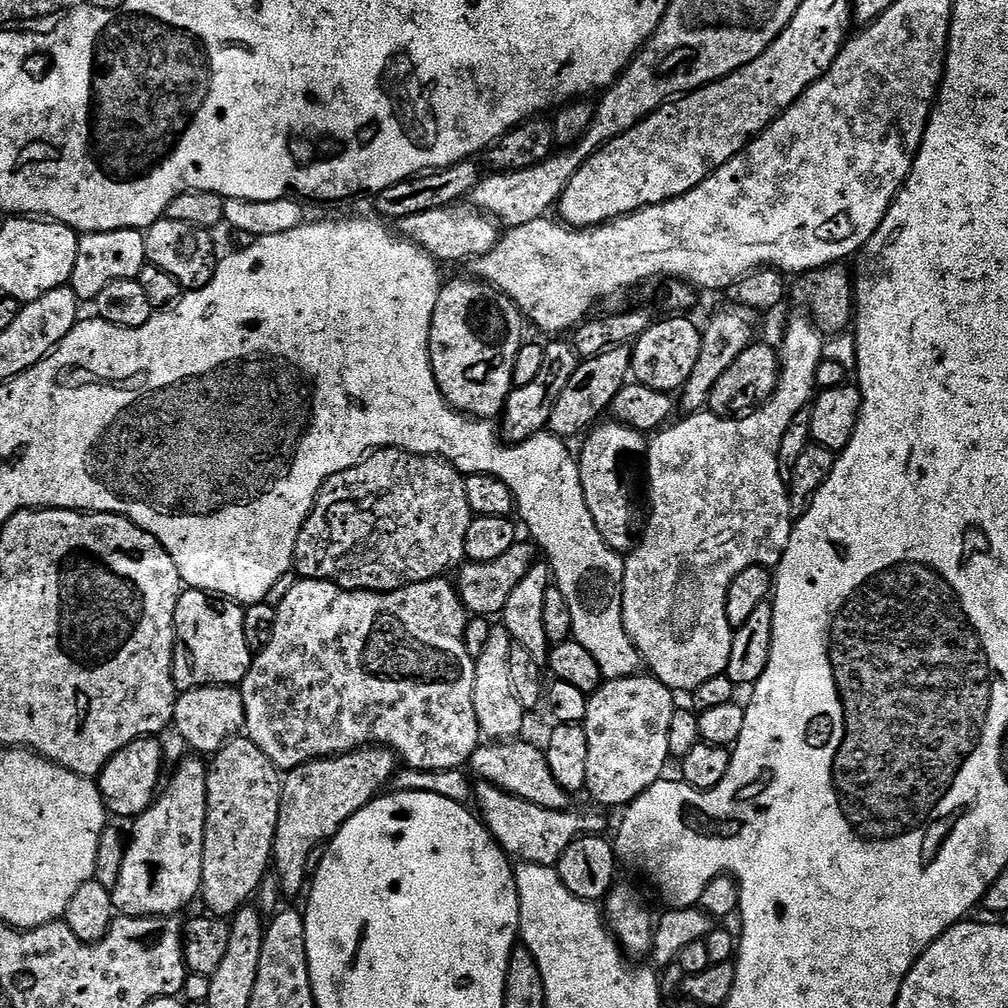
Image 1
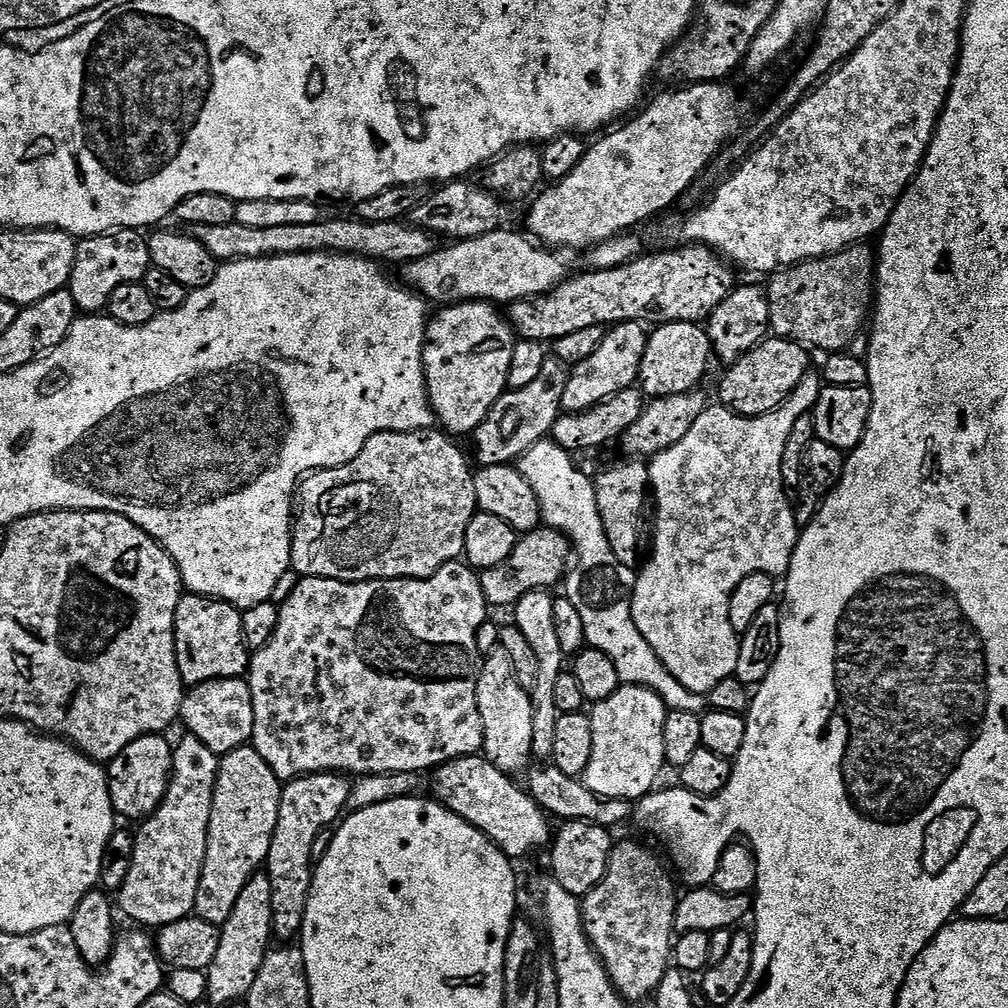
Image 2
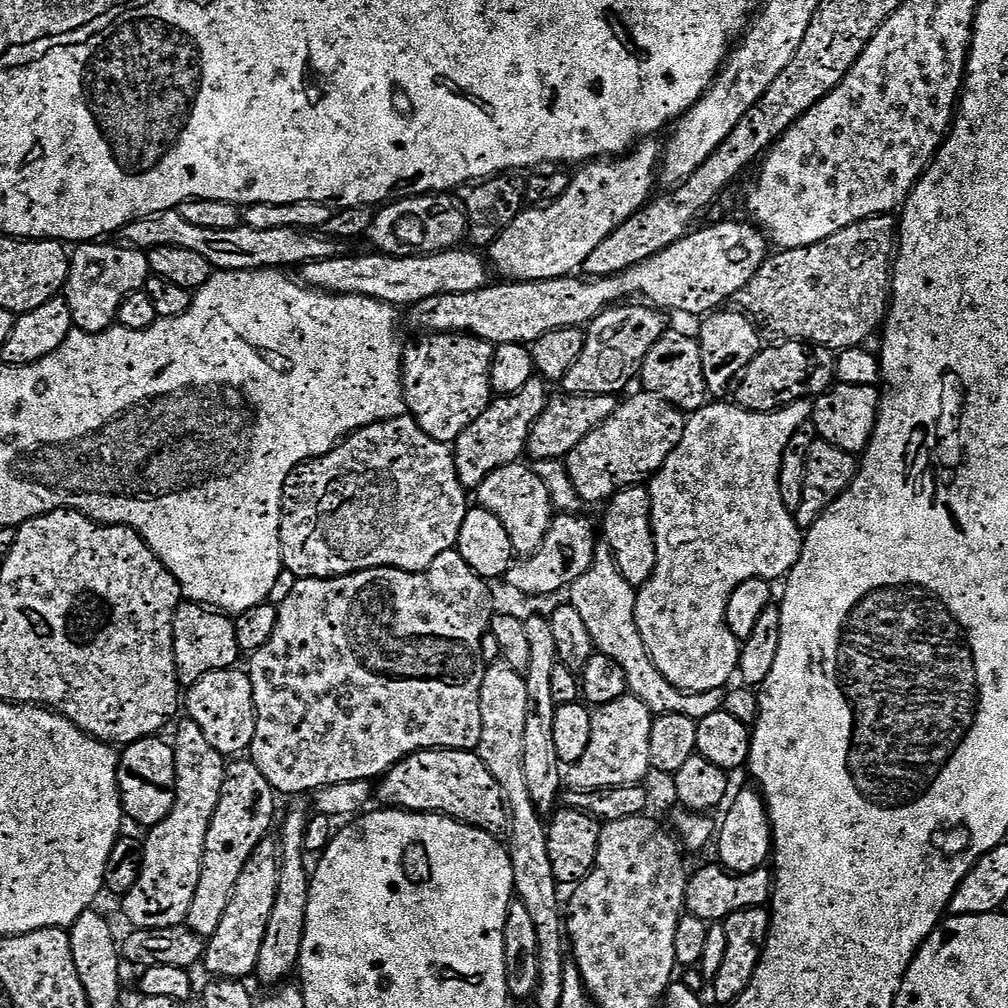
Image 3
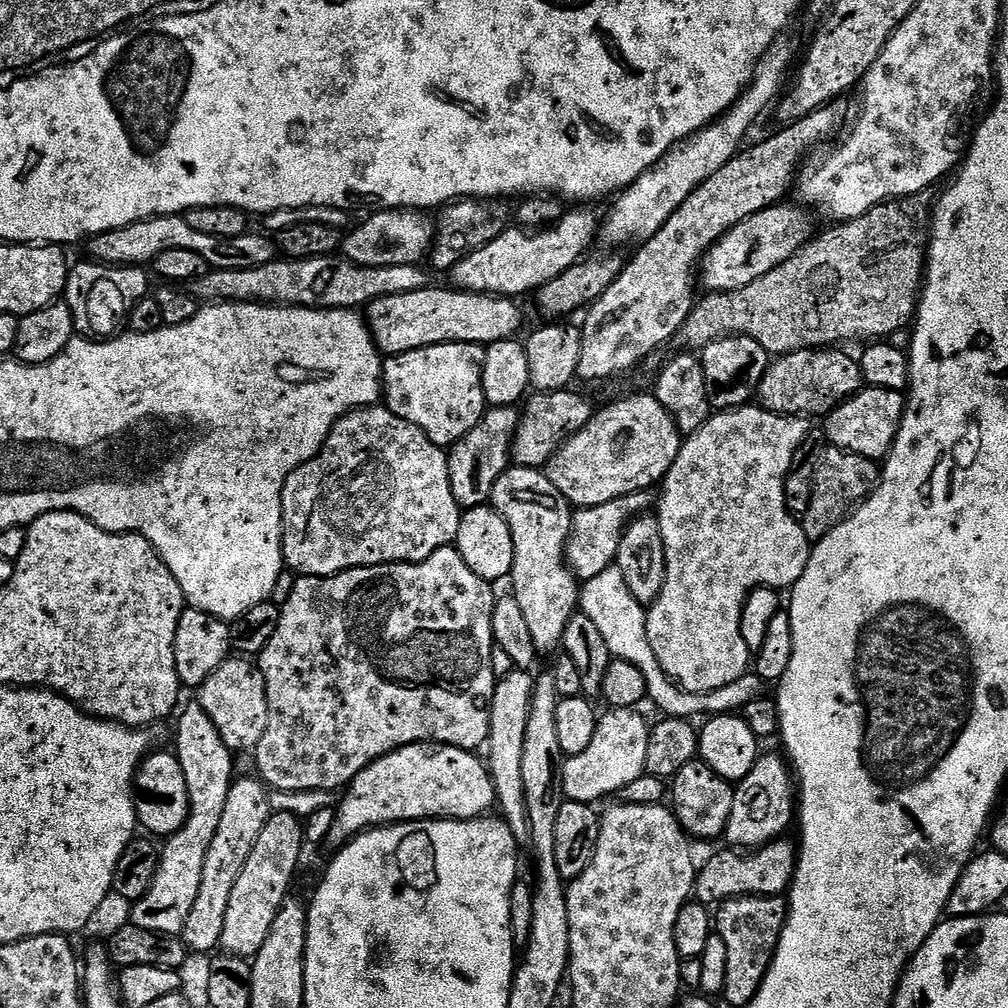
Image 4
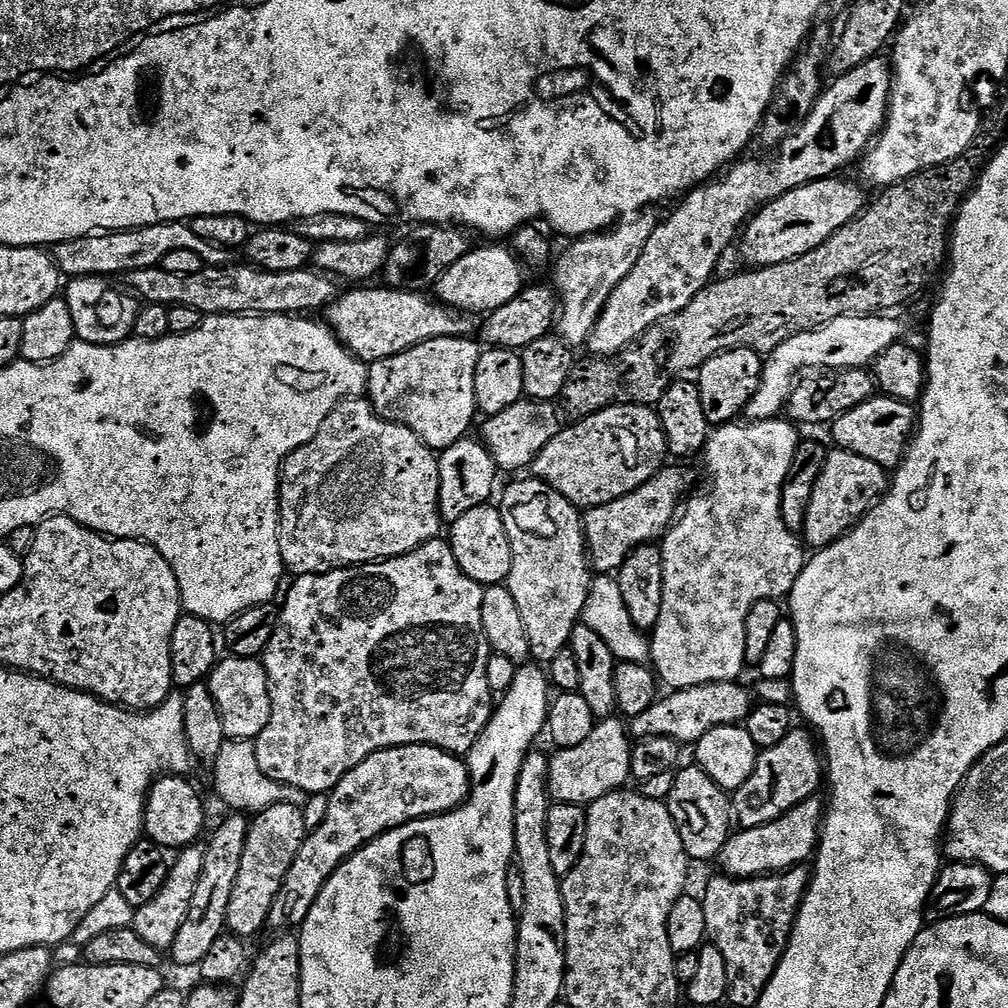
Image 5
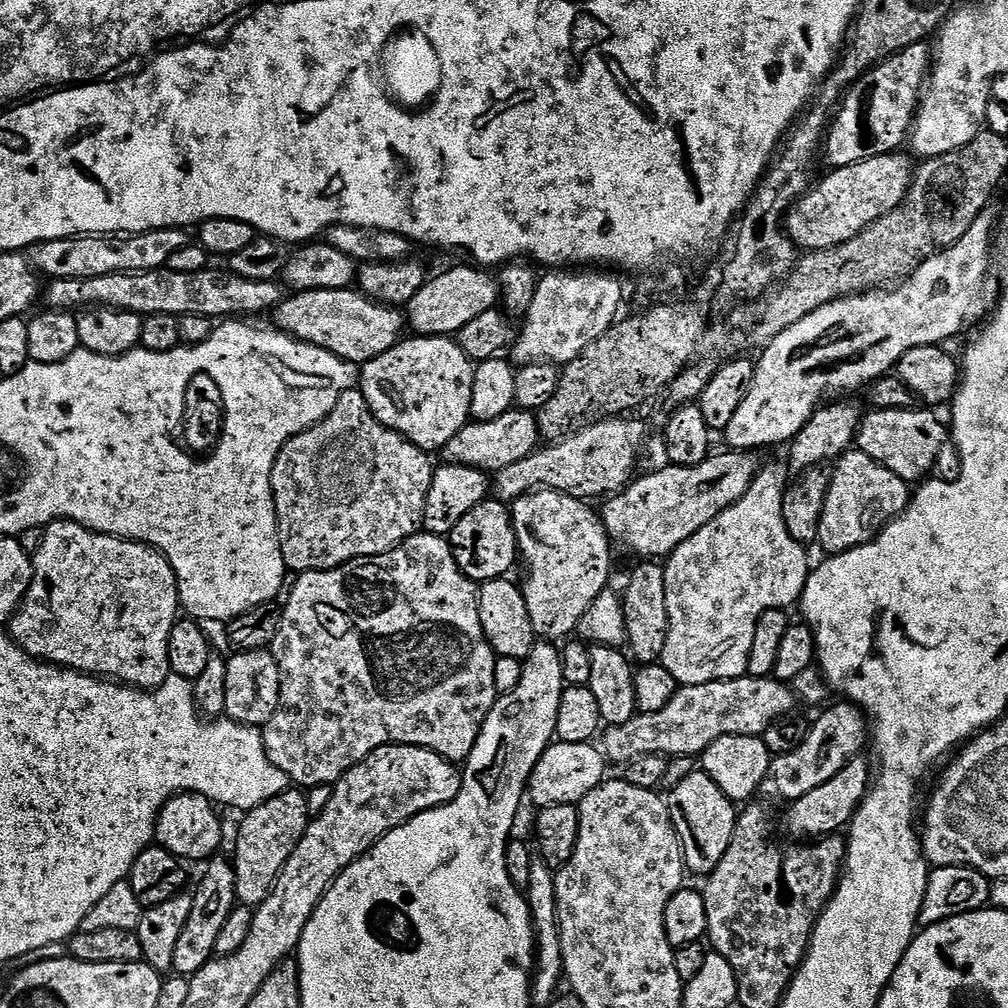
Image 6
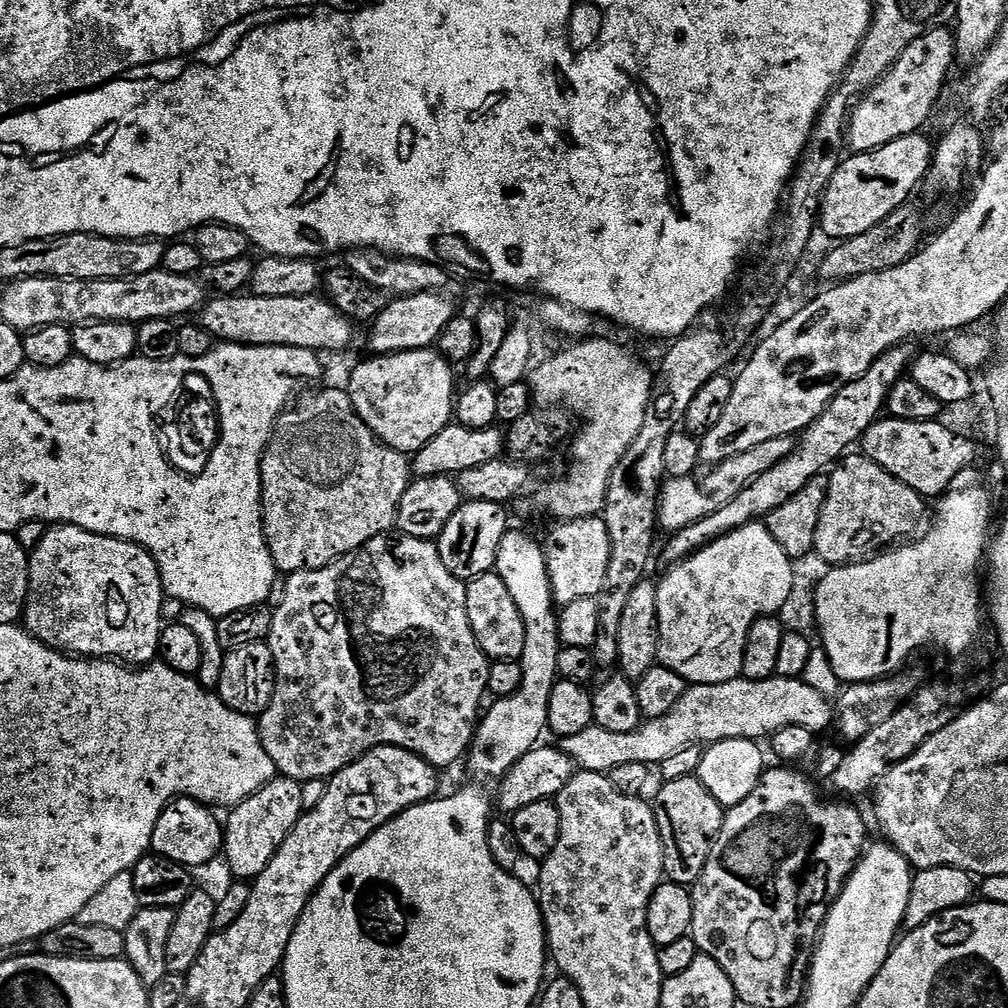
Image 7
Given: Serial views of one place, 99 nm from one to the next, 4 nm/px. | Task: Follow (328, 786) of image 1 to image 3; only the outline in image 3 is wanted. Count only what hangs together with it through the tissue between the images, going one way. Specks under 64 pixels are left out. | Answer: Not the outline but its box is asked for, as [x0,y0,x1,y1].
[255,812,310,986]

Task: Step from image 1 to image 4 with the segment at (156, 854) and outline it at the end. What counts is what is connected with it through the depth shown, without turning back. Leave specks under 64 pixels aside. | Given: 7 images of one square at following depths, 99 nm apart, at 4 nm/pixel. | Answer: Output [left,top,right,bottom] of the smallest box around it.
[132,702,234,936]

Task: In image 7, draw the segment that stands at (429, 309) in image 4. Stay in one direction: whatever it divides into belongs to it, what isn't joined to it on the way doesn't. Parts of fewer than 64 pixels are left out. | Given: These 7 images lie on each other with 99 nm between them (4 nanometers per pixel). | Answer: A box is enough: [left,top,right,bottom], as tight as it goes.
[198,294,353,354]

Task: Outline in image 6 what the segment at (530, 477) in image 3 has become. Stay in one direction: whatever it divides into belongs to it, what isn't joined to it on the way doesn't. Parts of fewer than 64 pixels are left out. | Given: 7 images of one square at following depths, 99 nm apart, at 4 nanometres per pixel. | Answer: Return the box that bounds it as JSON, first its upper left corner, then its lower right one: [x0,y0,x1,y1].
[510,492,613,642]

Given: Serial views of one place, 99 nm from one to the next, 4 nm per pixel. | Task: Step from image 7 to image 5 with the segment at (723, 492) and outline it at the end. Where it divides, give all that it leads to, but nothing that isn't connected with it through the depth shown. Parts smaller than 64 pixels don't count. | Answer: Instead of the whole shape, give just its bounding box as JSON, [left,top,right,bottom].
[582,466,689,574]

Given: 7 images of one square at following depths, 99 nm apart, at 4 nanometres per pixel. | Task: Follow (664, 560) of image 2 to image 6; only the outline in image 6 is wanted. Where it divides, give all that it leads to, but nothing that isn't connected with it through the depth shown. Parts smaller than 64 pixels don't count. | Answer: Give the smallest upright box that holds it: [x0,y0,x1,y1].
[659,463,810,685]

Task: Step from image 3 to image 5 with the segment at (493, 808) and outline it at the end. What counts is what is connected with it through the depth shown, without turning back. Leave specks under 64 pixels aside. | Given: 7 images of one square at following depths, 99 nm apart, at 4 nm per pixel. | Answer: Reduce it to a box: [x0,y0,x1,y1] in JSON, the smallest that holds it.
[267,744,470,930]

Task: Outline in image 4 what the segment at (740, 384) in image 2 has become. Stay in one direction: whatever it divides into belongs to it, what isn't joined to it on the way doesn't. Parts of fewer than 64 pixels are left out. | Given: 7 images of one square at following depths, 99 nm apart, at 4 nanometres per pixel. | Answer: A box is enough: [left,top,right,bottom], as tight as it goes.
[758,346,864,417]

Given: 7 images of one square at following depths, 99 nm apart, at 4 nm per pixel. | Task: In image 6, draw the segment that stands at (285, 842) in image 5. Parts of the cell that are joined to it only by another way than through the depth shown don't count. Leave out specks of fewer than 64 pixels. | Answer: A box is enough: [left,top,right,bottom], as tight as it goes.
[236,786,309,906]

